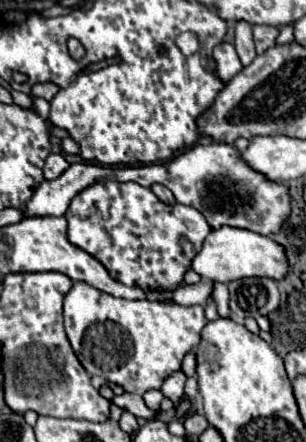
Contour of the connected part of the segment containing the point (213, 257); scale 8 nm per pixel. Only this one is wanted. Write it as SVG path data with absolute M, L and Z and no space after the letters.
M219 228L207 236L203 250L193 258L193 270L203 278L225 284L249 276L263 276L279 282L289 272L289 260L285 248L269 236L261 236L251 230L239 230L239 228Z

